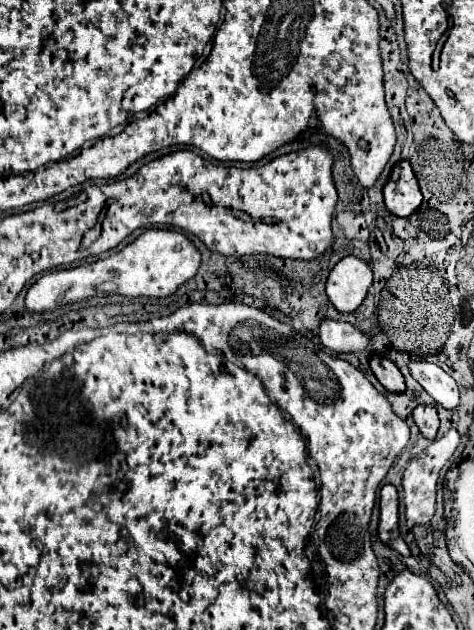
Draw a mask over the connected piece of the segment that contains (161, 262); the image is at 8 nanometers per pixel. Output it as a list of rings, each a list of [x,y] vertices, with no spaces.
[[[146,229],[122,251],[100,259],[96,263],[84,263],[74,269],[54,271],[40,277],[26,293],[28,313],[46,313],[60,309],[68,303],[80,303],[92,297],[124,295],[124,297],[168,297],[182,283],[192,279],[200,265],[198,249],[180,231],[170,229]]]

